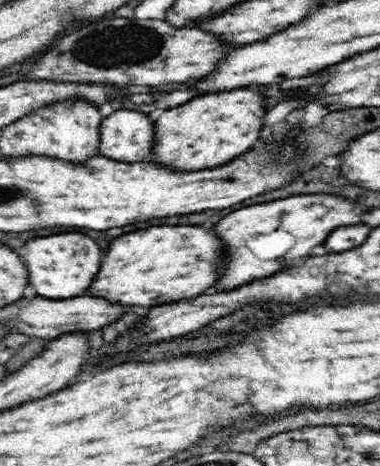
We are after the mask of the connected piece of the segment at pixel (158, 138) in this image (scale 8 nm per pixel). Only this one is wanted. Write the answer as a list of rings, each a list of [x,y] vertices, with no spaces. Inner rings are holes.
[[[250,89],[210,93],[172,107],[154,123],[154,161],[174,171],[200,171],[226,165],[246,153],[260,137],[266,101]]]

